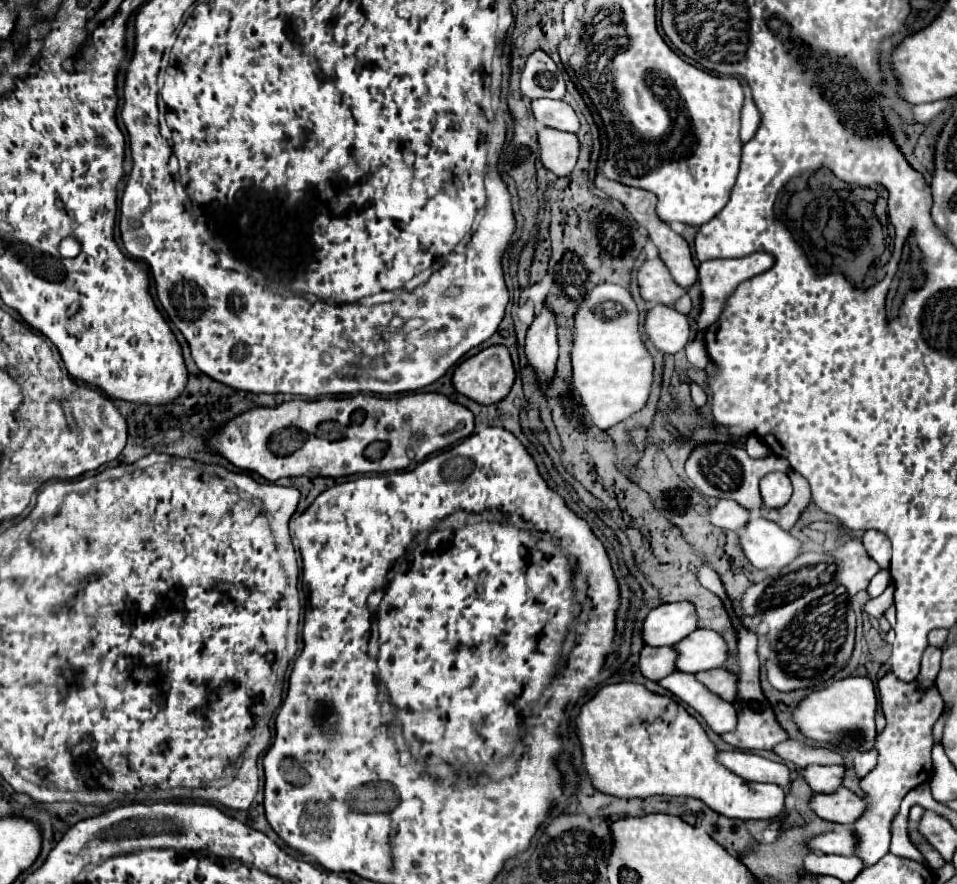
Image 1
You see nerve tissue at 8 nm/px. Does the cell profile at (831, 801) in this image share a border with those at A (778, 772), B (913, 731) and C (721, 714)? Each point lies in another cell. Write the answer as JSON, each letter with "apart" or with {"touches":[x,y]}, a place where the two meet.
{"A":"apart","B":{"touches":[861,811]},"C":"apart"}

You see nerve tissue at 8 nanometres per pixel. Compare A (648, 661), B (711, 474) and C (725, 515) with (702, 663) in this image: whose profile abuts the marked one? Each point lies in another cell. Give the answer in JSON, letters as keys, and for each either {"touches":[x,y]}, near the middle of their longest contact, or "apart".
{"A":{"touches":[674,658]},"B":"apart","C":"apart"}

